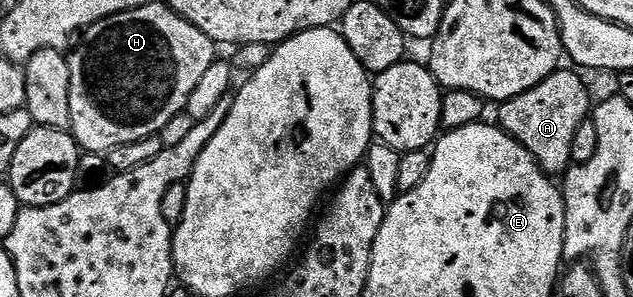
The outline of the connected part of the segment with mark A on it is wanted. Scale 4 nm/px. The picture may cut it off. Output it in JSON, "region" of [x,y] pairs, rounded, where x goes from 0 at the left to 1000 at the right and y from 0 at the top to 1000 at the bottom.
{"region":[[[907,232],[874,239],[864,266],[853,273],[840,300],[821,313],[814,333],[801,333],[787,374],[785,424],[801,441],[810,468],[821,475],[840,529],[855,556],[858,576],[870,596],[893,593],[904,552],[904,475],[910,465],[910,434],[927,411],[935,374],[932,306]]]}

